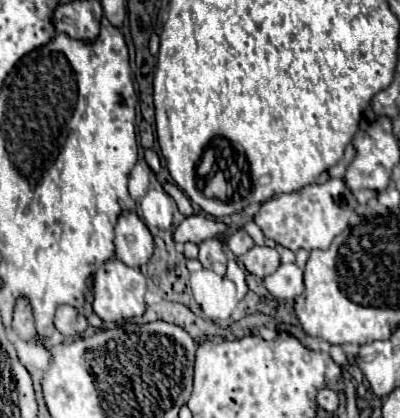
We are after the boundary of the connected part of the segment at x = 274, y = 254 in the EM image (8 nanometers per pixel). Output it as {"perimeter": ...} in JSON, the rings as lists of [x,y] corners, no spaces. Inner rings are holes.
{"perimeter":[[[254,245],[244,257],[242,257],[244,267],[256,275],[256,277],[268,277],[274,273],[280,265],[280,255],[276,249],[266,247],[266,245]]]}

